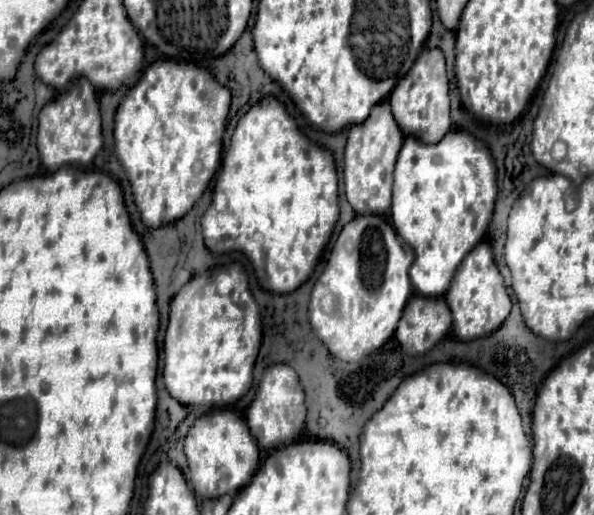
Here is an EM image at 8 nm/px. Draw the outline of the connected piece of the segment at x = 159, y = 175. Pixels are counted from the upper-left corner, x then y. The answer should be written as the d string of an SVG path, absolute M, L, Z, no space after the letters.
M157 60L129 90L115 114L115 154L131 182L141 220L159 228L183 218L221 166L229 88L187 62Z

